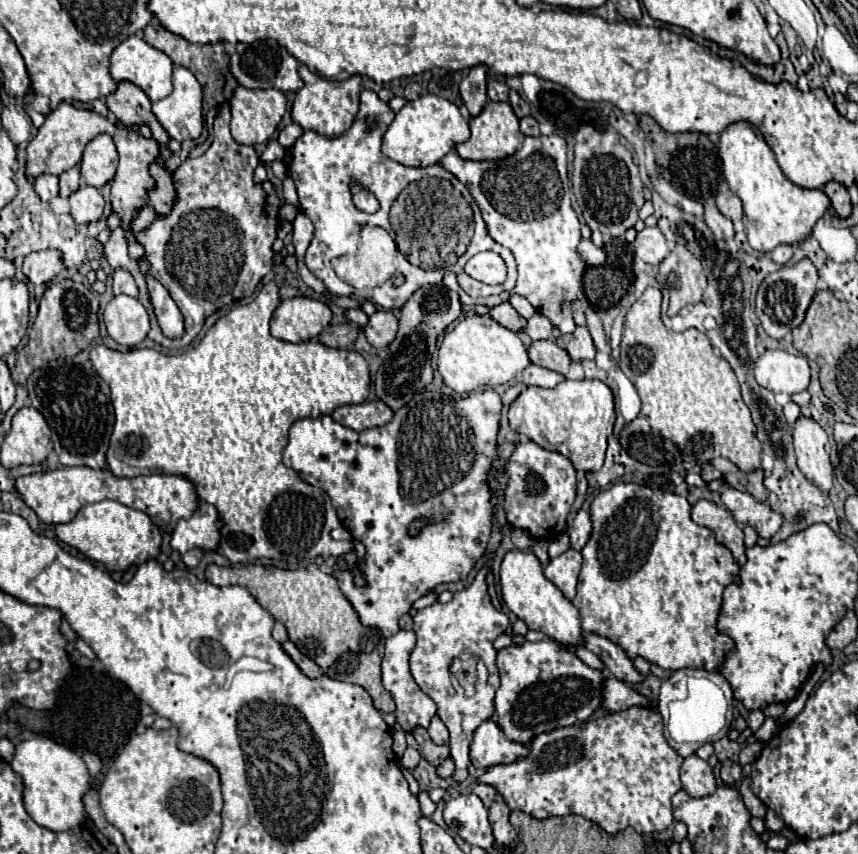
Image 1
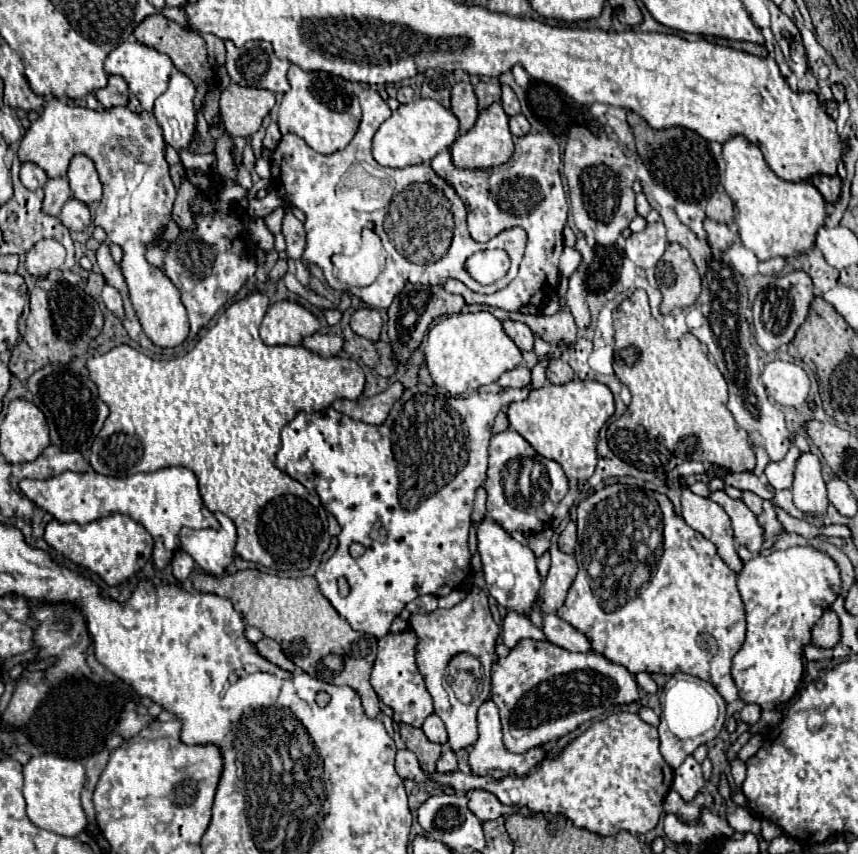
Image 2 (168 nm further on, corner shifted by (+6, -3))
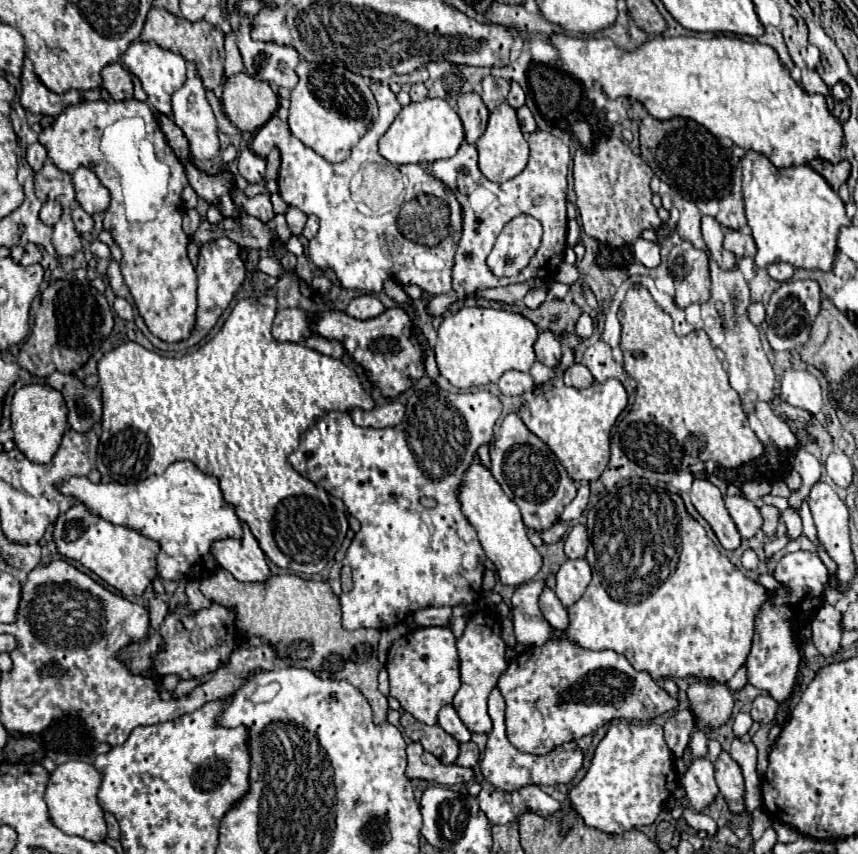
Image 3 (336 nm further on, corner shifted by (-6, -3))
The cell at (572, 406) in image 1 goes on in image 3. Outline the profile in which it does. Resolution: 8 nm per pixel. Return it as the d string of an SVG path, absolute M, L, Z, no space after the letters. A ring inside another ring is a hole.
M615 378L599 384L595 382L589 388L569 388L553 386L547 392L537 394L527 402L519 412L525 426L539 436L551 452L565 466L567 474L575 484L597 480L609 464L609 430L615 424L617 416L627 406L627 392L623 384Z

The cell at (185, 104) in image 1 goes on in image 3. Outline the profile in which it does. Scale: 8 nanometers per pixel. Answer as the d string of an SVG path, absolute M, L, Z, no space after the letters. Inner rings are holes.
M189 74L187 82L173 94L173 120L185 132L193 158L209 160L217 156L217 122L197 74Z

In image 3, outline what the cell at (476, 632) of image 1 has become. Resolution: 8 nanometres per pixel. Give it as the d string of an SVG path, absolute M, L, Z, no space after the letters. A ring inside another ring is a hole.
M485 612L469 618L467 628L457 640L459 660L461 660L461 688L457 690L453 698L453 708L457 710L459 718L471 732L491 732L491 718L487 712L487 700L489 692L497 686L499 676L507 670L505 660L505 642L501 638L501 624L499 616Z

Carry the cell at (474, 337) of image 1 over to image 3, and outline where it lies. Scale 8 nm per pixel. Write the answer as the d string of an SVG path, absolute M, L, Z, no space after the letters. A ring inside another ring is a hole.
M459 308L443 318L439 326L439 338L433 348L437 366L443 378L455 388L469 390L497 382L507 370L527 372L535 362L533 344L537 340L537 328L525 316L499 308Z

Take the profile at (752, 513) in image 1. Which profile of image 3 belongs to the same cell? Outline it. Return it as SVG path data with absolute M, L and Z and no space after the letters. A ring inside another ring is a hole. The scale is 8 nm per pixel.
M725 496L725 506L727 506L741 538L753 538L761 530L763 518L759 514L759 508L753 502L749 502L741 496Z

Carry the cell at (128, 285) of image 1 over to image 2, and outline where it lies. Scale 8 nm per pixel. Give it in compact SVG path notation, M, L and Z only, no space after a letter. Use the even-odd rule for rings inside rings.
M109 284L103 288L103 302L105 302L105 306L115 314L115 316L123 316L123 300L121 300L121 294L119 294L119 290L117 288L111 288Z

